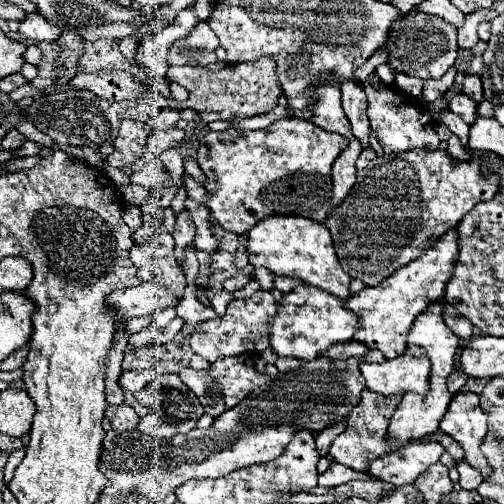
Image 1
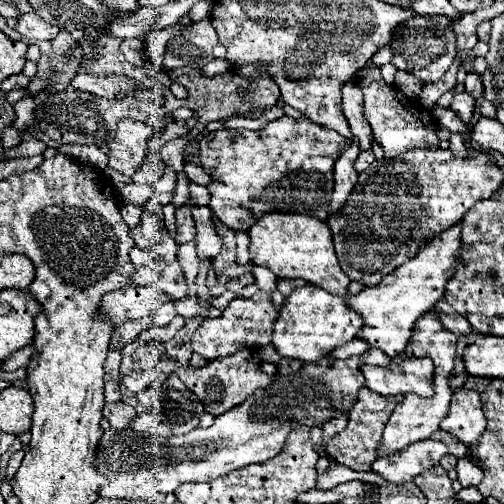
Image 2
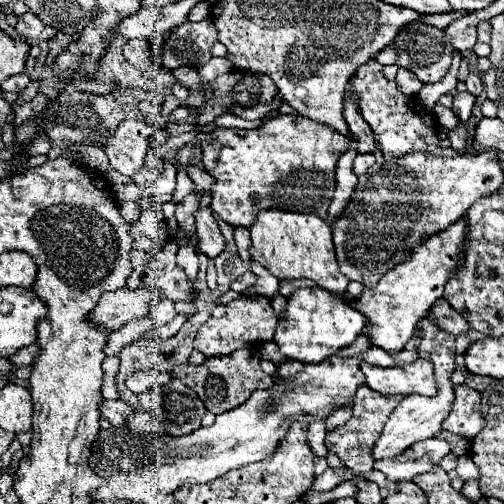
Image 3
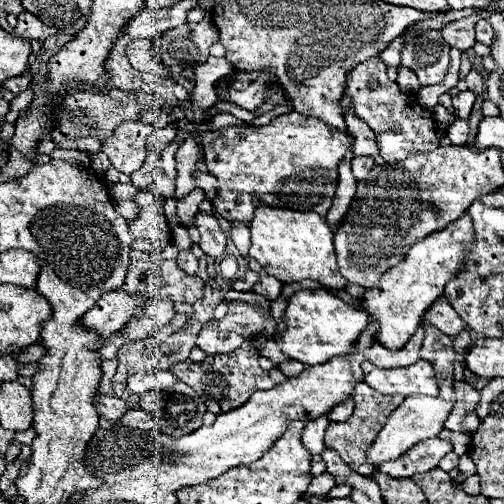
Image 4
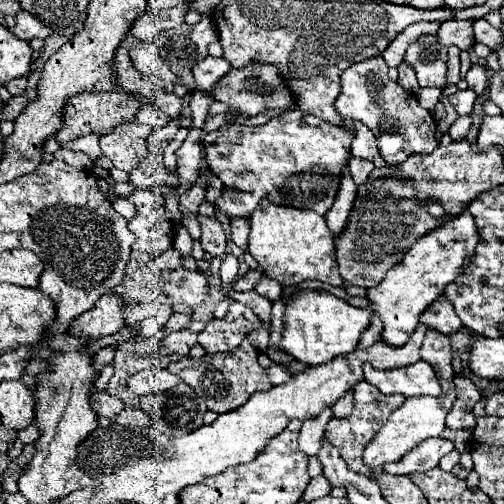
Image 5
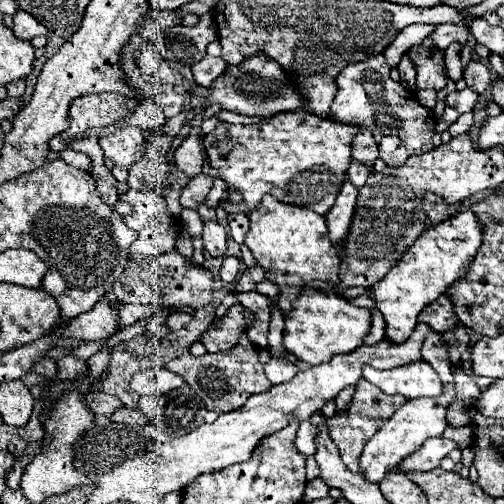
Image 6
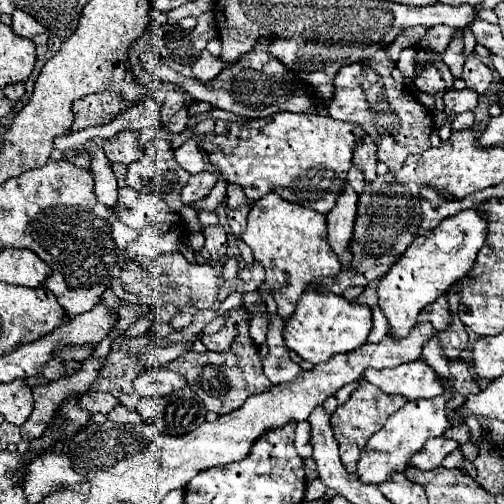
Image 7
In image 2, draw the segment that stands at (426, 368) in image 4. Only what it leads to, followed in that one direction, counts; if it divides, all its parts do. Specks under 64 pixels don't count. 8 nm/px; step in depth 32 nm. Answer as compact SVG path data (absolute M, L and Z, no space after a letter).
M406 358L392 360L388 366L360 366L366 386L382 396L396 394L418 394L432 396L432 360L428 358Z

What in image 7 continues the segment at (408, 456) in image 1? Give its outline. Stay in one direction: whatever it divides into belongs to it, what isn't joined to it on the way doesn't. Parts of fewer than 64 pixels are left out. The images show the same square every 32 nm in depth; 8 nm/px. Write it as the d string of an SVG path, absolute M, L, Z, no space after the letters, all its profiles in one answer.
M444 436L432 438L432 440L428 440L424 444L424 448L420 452L416 452L408 460L408 466L414 466L418 470L434 470L434 468L438 468L438 464L442 462L442 458L448 456L456 448L458 448L456 440L448 440Z

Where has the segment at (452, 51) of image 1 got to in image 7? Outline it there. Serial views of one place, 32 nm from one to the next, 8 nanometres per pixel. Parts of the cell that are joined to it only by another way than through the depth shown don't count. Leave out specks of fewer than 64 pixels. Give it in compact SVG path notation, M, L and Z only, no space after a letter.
M426 50L426 54L428 54L426 60L422 60L422 62L416 60L416 62L422 66L422 70L420 70L420 74L416 76L416 82L414 82L414 84L416 84L416 88L422 90L422 92L436 94L436 92L446 90L446 82L442 80L438 68L434 66L434 54L432 54L430 50Z

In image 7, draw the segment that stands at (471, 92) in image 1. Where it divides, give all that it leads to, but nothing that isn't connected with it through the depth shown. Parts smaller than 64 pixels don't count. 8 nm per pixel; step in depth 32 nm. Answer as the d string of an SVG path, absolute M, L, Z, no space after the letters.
M470 56L464 64L464 74L462 74L466 86L478 94L484 94L488 86L492 84L492 70L482 64L476 56Z

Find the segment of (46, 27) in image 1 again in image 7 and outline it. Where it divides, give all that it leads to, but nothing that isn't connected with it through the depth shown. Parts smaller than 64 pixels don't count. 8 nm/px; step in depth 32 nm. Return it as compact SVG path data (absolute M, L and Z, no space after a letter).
M16 10L12 14L12 30L14 30L14 34L18 34L22 38L34 38L36 34L46 32L46 28L42 24L38 24L30 14L26 14L22 10Z

